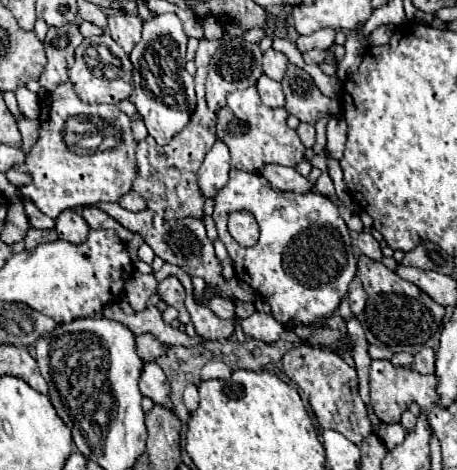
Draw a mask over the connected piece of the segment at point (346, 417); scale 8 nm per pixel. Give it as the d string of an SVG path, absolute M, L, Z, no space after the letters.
M301 345L287 351L281 363L287 377L293 383L297 383L297 387L307 395L311 409L323 429L339 431L353 443L359 443L373 431L369 415L367 415L367 407L363 405L357 393L357 373L339 355L331 355L327 351Z

